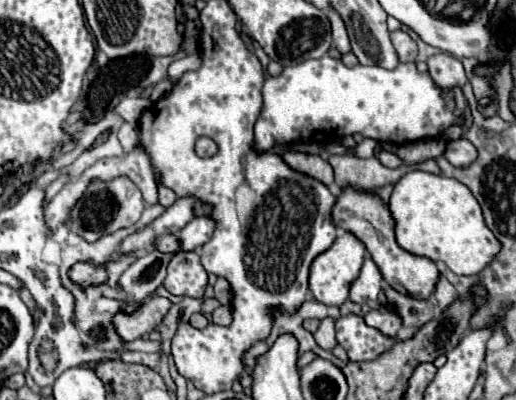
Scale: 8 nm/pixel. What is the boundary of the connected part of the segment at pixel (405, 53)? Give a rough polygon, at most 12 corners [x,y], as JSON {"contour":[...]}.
{"contour":[[403,30],[391,32],[401,62],[413,62],[417,44]]}

